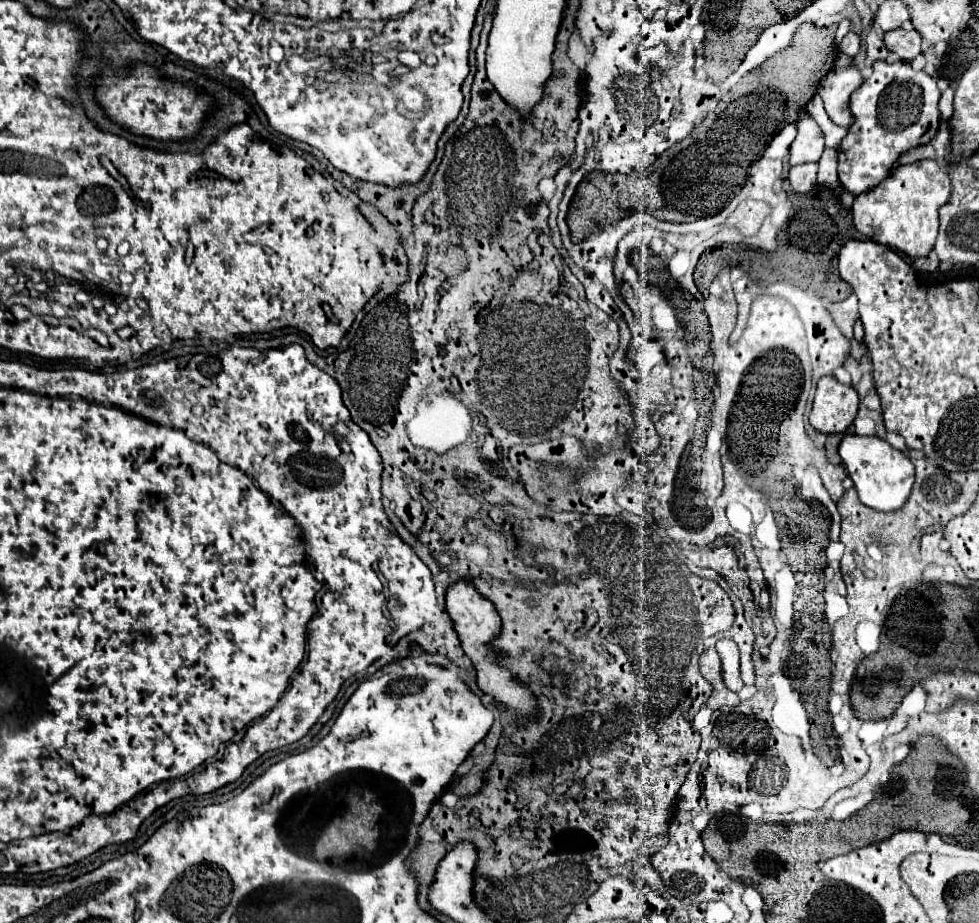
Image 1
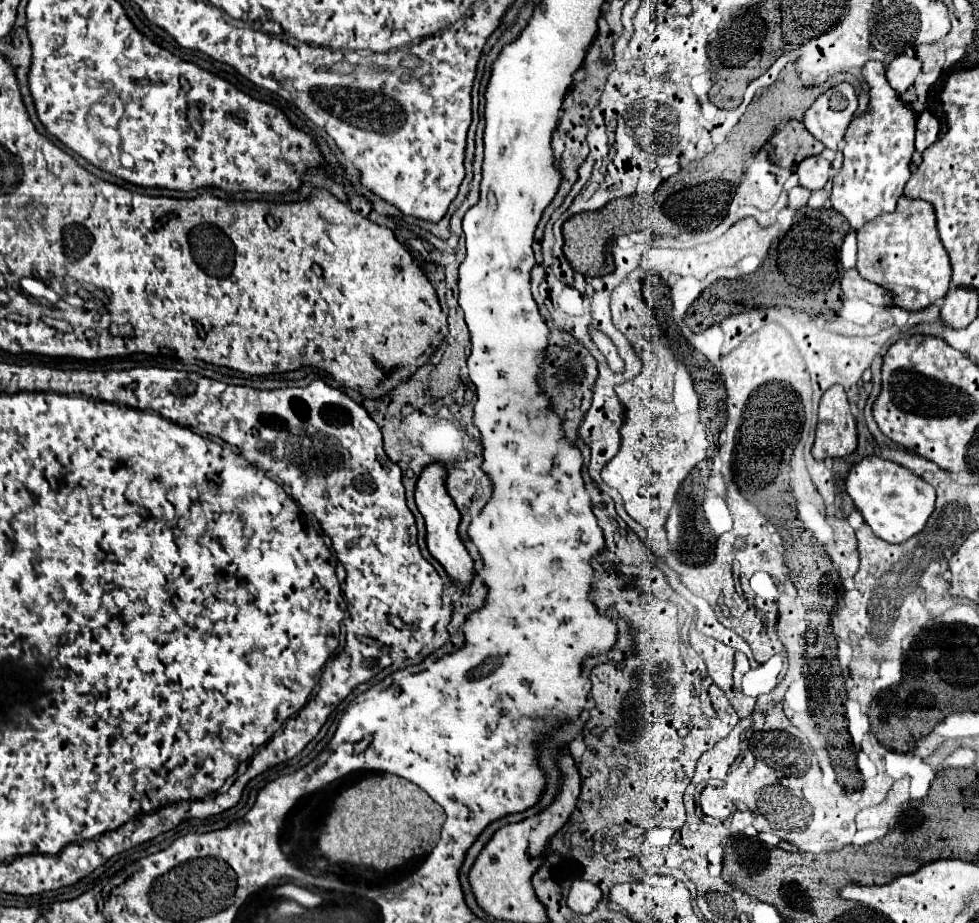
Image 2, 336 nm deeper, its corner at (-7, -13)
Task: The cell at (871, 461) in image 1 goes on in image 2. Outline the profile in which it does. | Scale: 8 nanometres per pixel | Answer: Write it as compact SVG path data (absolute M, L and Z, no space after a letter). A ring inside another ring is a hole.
M876 455L862 459L850 469L846 477L846 493L850 495L874 535L888 543L904 543L906 539L920 533L934 511L936 499L934 487L924 479L916 477L910 469L904 469L898 463L890 463Z

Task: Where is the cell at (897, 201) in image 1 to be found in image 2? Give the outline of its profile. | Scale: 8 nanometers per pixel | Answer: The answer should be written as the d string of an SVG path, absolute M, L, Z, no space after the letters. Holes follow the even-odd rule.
M900 197L894 213L878 215L856 231L858 237L858 273L862 279L886 287L892 305L906 311L920 311L942 299L950 289L952 267L948 253L940 243L936 215L930 203Z

